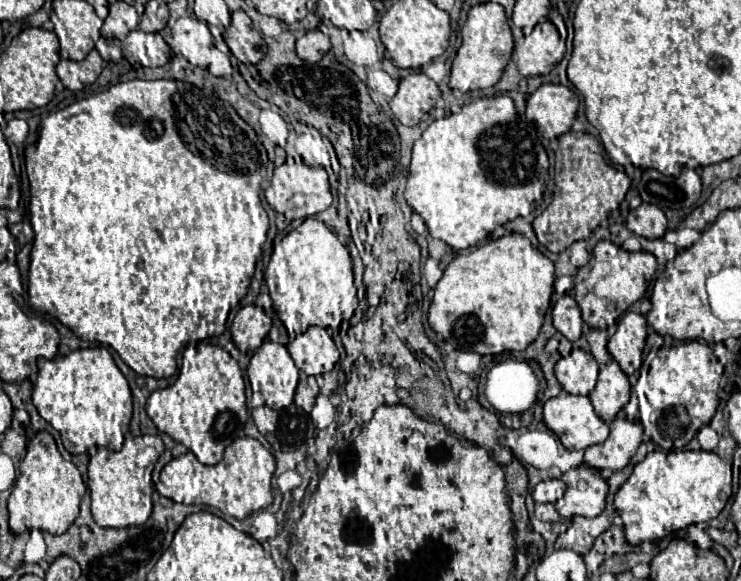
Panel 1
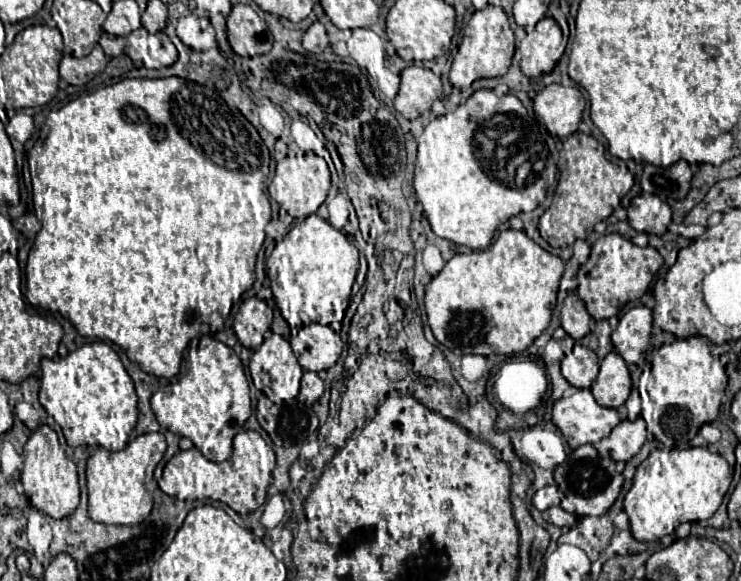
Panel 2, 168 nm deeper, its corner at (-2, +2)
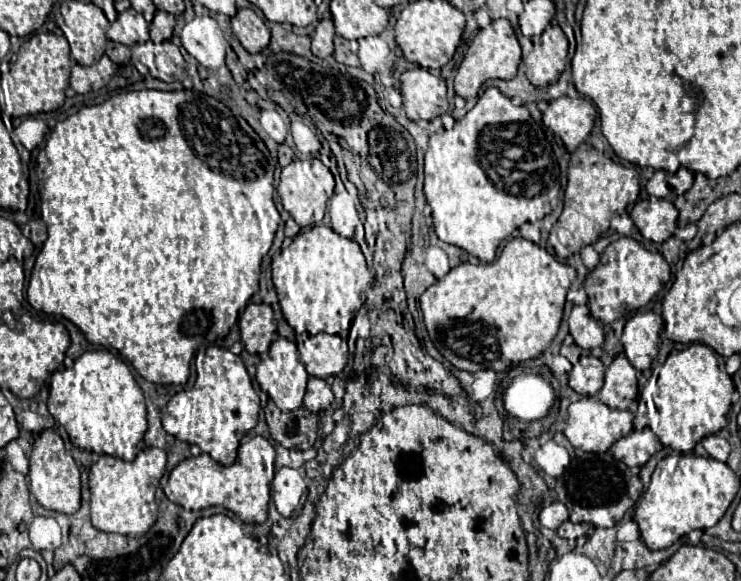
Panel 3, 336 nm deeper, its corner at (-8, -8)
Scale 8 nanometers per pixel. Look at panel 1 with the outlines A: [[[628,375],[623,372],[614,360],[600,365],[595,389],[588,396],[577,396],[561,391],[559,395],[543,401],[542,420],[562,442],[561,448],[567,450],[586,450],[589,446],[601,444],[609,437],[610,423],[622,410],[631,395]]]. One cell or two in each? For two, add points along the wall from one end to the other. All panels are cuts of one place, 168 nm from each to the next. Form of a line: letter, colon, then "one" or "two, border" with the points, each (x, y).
A: two, border (588, 396), (593, 410), (609, 425)

